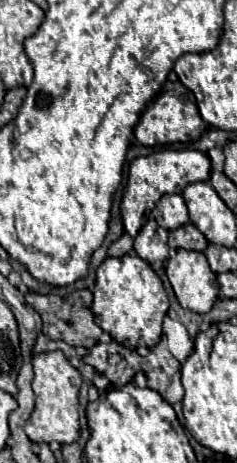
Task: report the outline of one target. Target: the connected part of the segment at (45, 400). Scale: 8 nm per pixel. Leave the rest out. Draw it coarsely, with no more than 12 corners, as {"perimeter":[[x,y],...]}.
{"perimeter":[[63,351],[33,357],[35,443],[79,437],[81,375]]}

